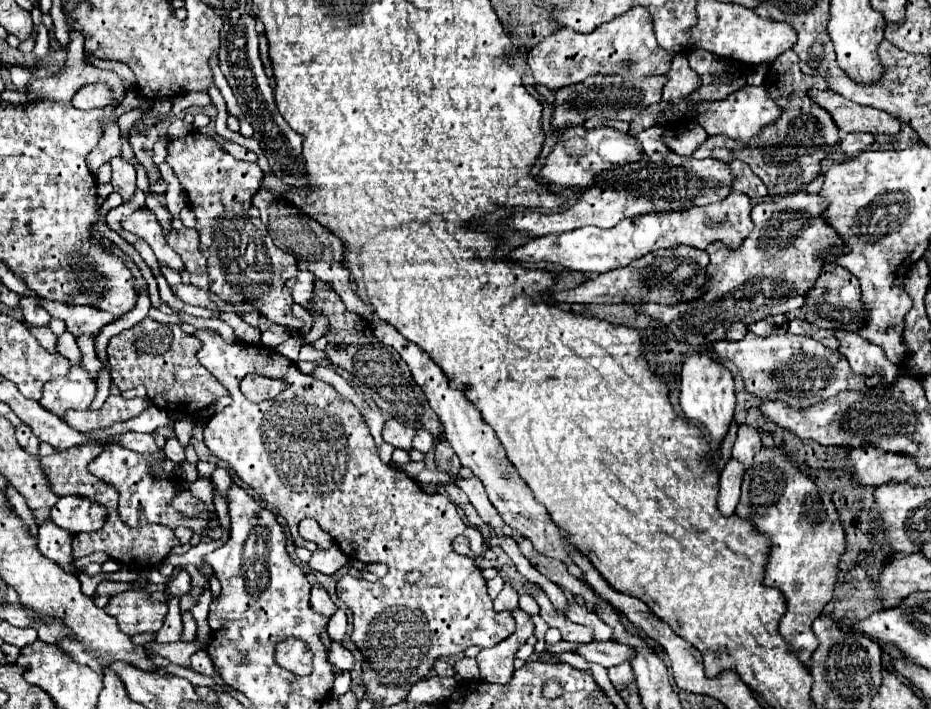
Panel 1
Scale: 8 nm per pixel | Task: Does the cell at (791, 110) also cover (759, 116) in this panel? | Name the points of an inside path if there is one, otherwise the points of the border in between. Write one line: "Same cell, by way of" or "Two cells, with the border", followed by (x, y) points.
Two cells, with the border (750, 142), (760, 134), (763, 127), (774, 123), (782, 114), (780, 106), (770, 98), (765, 87)

